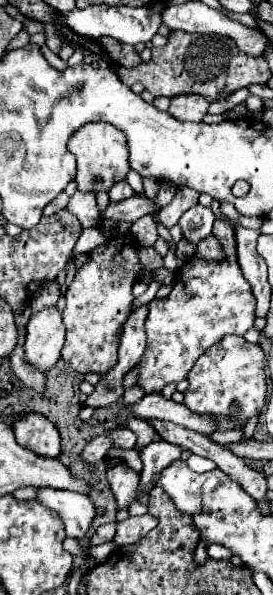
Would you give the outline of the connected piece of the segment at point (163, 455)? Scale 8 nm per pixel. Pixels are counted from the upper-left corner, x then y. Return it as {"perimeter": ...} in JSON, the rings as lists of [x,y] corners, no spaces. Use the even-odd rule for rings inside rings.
{"perimeter":[[[157,441],[149,443],[141,451],[141,461],[143,461],[143,471],[141,471],[141,481],[139,481],[139,491],[137,497],[143,493],[151,493],[151,489],[157,485],[157,475],[169,467],[173,461],[181,457],[181,447],[167,443],[167,441]]]}

